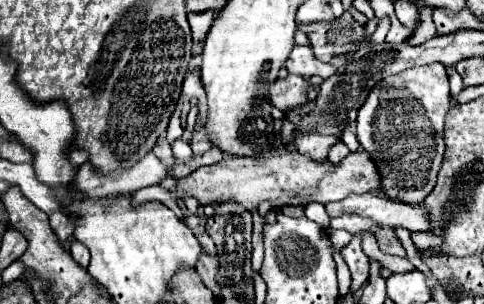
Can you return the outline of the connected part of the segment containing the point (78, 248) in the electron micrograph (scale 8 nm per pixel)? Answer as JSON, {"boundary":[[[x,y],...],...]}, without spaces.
{"boundary":[[[75,240],[75,242],[71,244],[71,256],[73,256],[73,260],[75,260],[79,266],[83,266],[83,268],[89,266],[89,250],[83,246],[83,242]]]}

